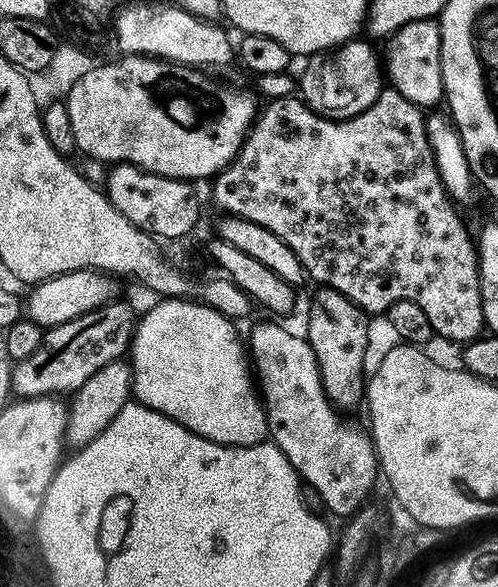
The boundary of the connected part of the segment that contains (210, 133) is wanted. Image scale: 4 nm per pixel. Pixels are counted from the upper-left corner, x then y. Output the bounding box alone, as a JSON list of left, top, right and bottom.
[66,55,258,182]

